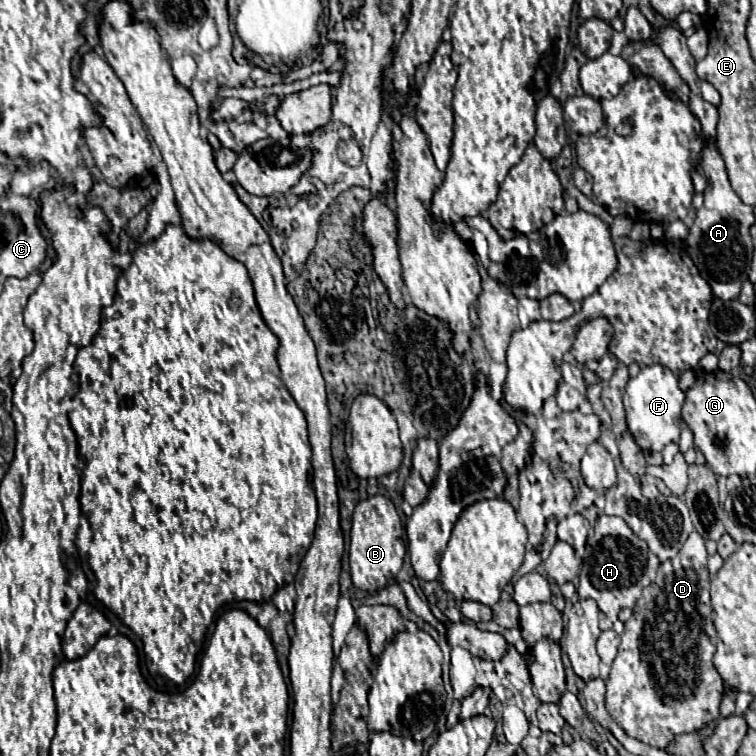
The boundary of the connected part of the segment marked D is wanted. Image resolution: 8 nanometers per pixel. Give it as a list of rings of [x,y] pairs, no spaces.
[[[693,532],[675,560],[677,562],[667,560],[661,564],[657,580],[643,590],[643,596],[633,608],[633,616],[625,622],[605,694],[605,708],[617,726],[623,728],[627,736],[655,748],[671,748],[677,736],[701,730],[721,718],[719,704],[723,698],[723,680],[713,666],[717,632],[713,626],[713,608],[709,596],[711,580],[707,572],[707,550],[703,538]]]

